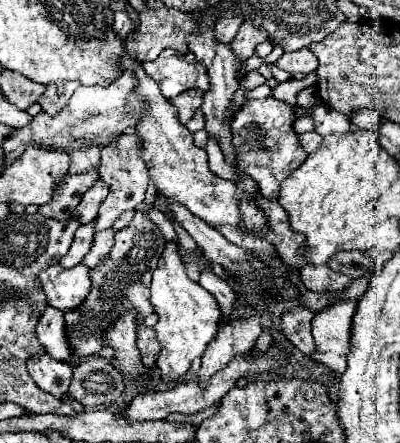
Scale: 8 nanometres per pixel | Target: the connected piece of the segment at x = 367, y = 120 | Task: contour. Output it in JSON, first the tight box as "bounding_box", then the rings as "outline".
{"bounding_box":[351,109,381,129],"outline":[[[362,109],[353,113],[351,122],[362,129],[378,129],[381,116],[375,109]]]}

